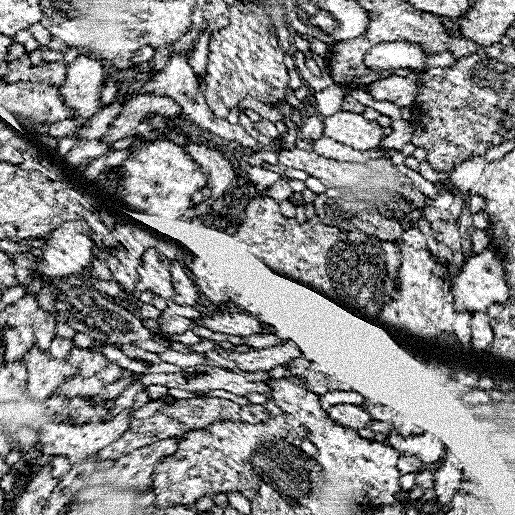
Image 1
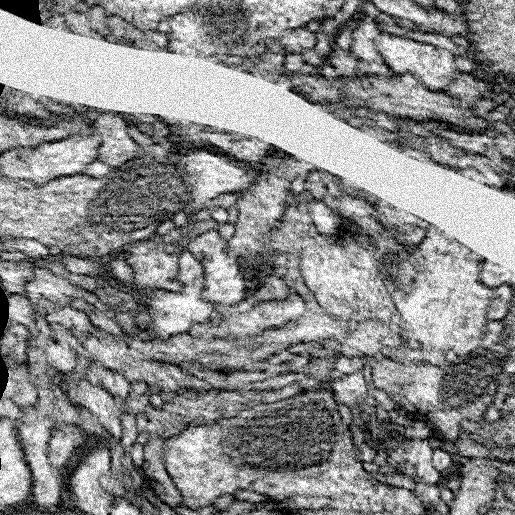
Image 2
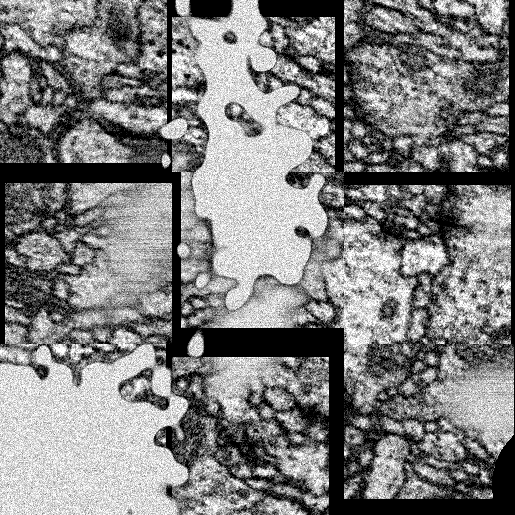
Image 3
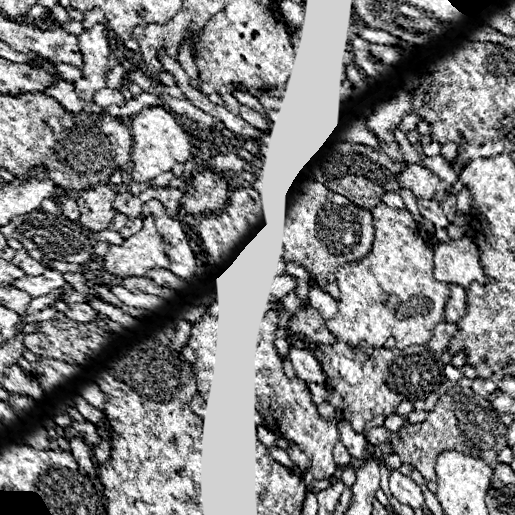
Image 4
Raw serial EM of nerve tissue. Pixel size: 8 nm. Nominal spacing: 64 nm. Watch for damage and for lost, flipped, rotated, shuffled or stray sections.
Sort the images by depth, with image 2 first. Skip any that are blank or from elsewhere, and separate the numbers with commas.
2, 3, 4, 1

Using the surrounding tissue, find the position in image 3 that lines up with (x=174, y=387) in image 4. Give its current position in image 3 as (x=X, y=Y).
(x=194, y=443)

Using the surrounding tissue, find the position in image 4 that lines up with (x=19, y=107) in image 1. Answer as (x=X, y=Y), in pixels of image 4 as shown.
(x=43, y=47)

